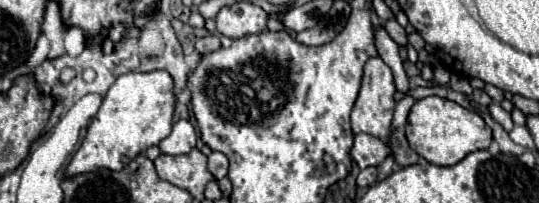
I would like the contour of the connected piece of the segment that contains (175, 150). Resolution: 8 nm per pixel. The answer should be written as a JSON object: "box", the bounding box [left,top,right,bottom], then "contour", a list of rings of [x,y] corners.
{"box":[158,120,196,156],"contour":[[[180,120],[172,126],[172,132],[158,144],[162,154],[180,156],[188,154],[196,146],[196,132],[188,120]]]}

